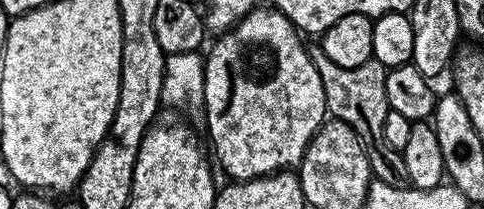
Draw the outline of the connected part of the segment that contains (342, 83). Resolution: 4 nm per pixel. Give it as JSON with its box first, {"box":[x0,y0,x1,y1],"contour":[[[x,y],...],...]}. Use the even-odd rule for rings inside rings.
{"box":[310,45,408,188],"contour":[[[312,45],[310,52],[313,64],[321,76],[321,84],[325,88],[328,115],[349,124],[349,128],[353,128],[353,132],[357,132],[367,153],[371,173],[378,181],[389,184],[393,188],[408,188],[403,155],[400,151],[389,148],[389,144],[385,144],[383,135],[385,116],[388,112],[385,100],[385,76],[388,67],[372,60],[357,68],[341,68],[341,64],[333,64],[333,60],[329,60],[329,56],[325,56],[322,45]]]}

